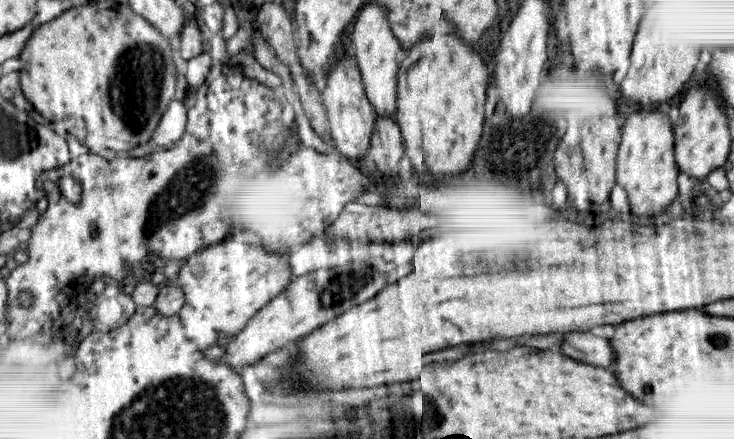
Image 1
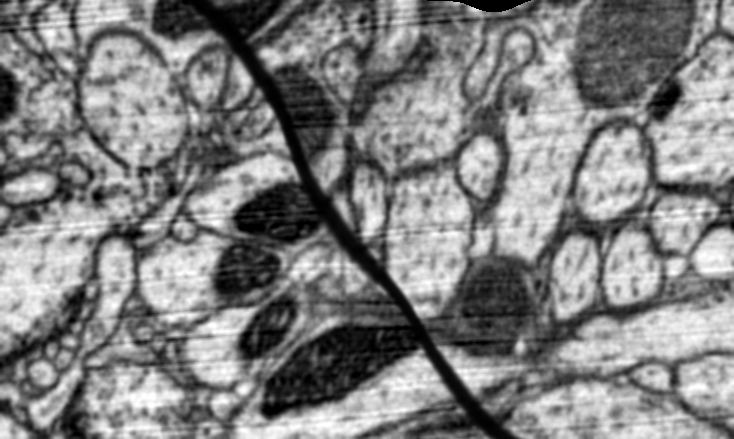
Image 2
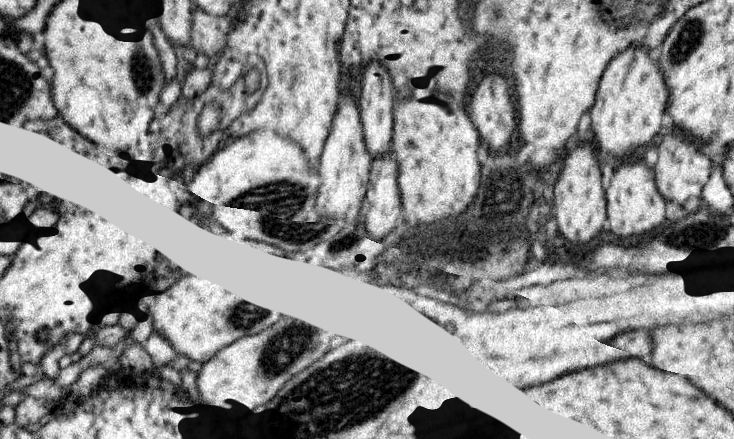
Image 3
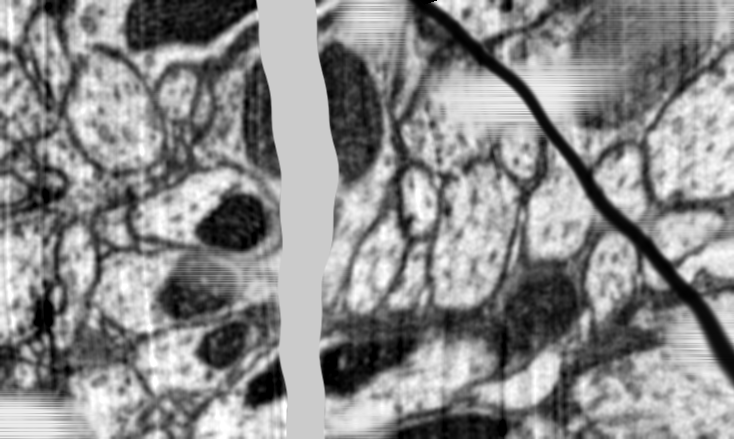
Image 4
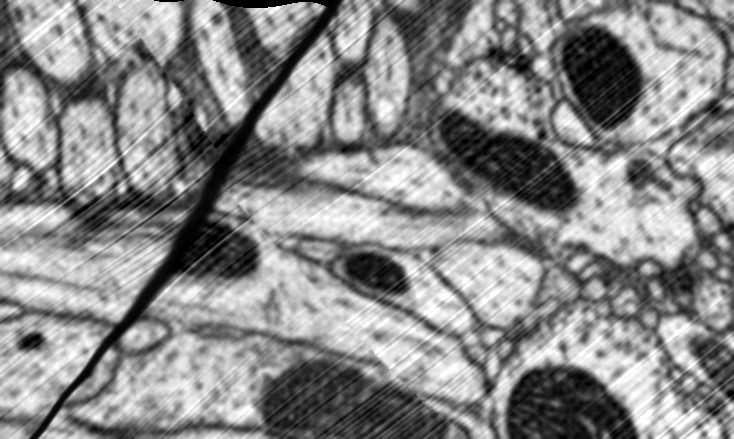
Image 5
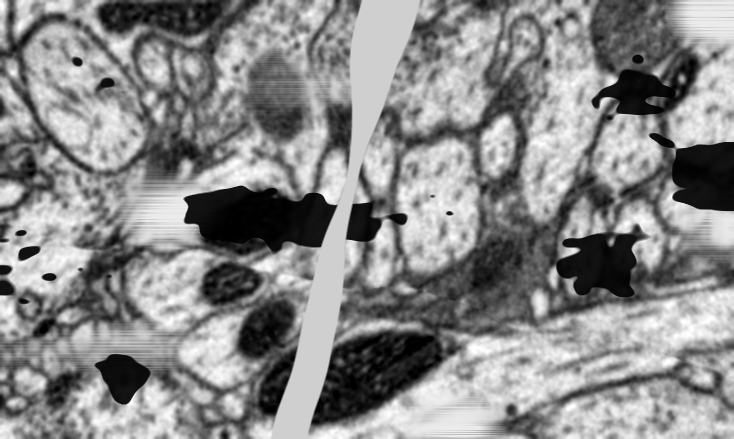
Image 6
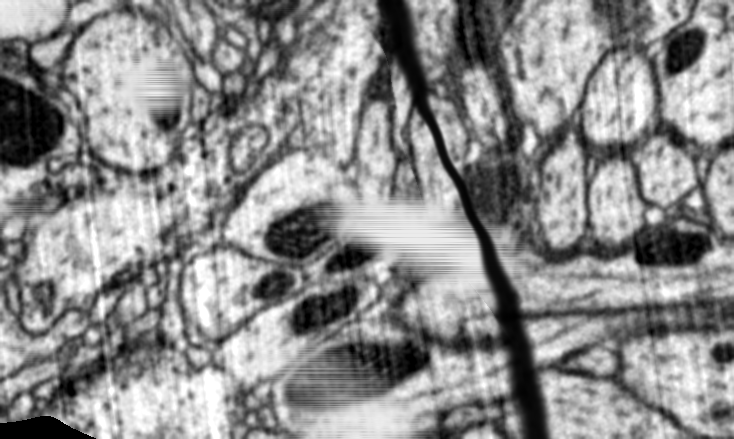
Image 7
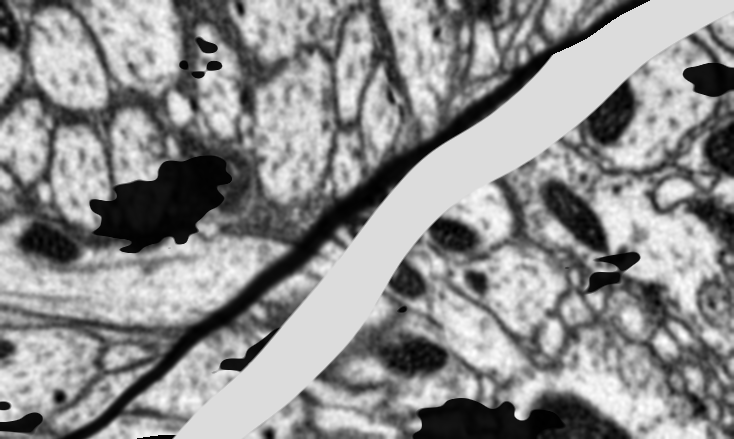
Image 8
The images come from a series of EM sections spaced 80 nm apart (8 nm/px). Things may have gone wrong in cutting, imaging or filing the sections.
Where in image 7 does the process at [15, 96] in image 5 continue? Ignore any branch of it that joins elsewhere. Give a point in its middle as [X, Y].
[665, 173]

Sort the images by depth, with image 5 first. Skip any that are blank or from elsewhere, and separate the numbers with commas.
5, 1, 8, 7, 3, 6, 2, 4

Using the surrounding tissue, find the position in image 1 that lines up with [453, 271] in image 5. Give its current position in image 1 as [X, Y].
[281, 277]

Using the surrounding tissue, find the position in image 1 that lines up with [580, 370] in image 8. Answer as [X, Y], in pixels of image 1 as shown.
[163, 363]

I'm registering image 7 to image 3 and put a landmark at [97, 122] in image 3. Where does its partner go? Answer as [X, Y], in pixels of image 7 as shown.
[124, 155]

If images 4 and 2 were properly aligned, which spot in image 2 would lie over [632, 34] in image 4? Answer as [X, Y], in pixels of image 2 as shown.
[621, 29]

